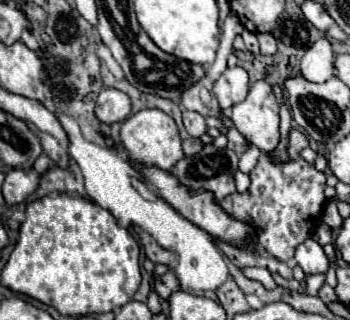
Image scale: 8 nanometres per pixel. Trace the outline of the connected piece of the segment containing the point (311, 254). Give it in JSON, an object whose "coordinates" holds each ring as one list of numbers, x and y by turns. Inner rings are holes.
{"coordinates":[[311,237,305,239,297,251,295,251,295,261,297,265,307,273,307,275,313,275,313,273,325,273,329,269,329,259,327,255,323,253,321,245,315,243]]}

